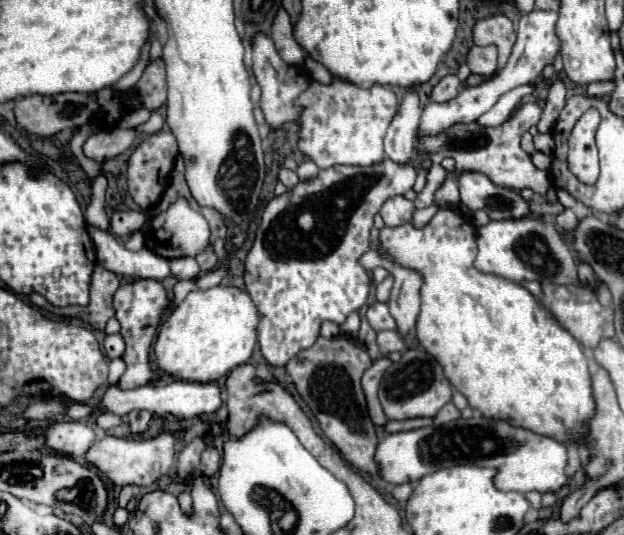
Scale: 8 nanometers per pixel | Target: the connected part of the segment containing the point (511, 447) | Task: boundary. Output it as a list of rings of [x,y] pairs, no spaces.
[[[476,415],[472,419],[450,421],[442,427],[422,427],[402,433],[390,433],[378,443],[374,461],[378,465],[380,477],[392,485],[416,483],[424,475],[454,465],[476,465],[496,469],[494,485],[500,491],[546,493],[558,491],[568,481],[568,453],[564,443],[558,443],[544,435],[536,435],[526,429],[512,427],[506,421],[488,419],[482,415]]]

